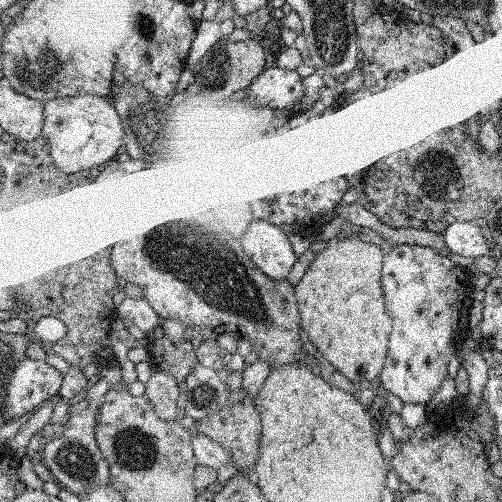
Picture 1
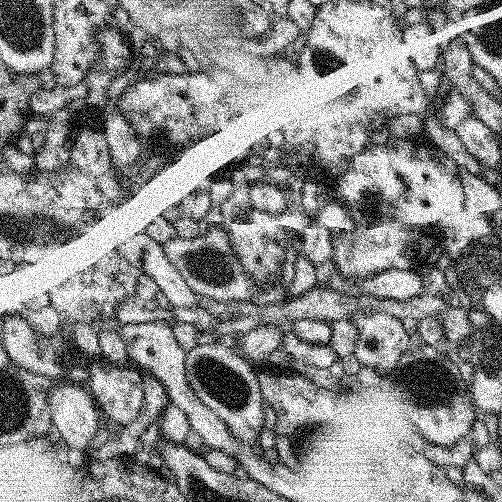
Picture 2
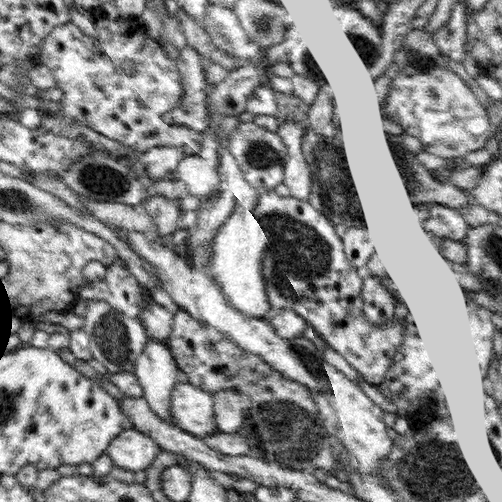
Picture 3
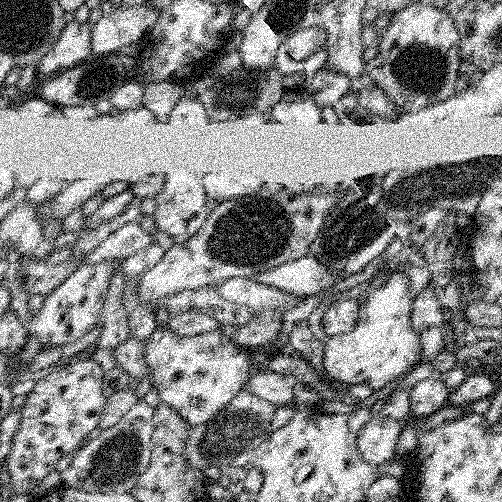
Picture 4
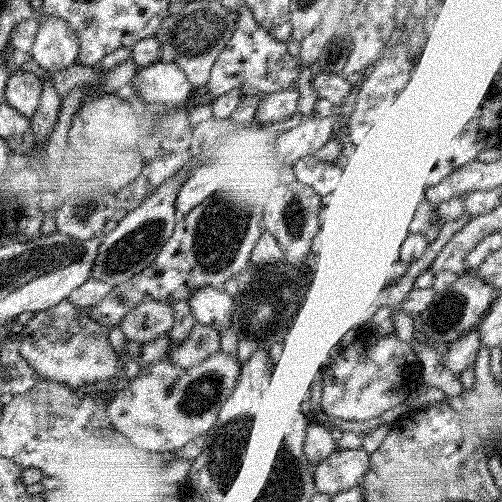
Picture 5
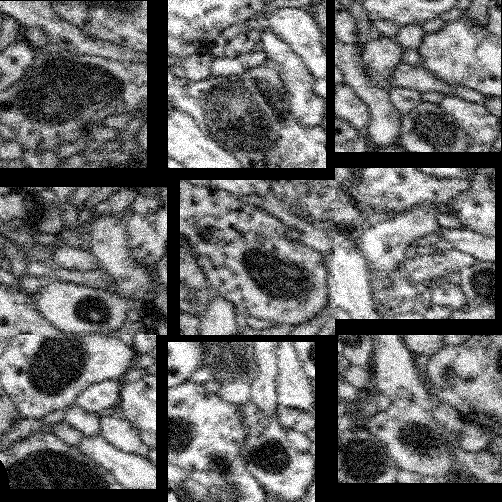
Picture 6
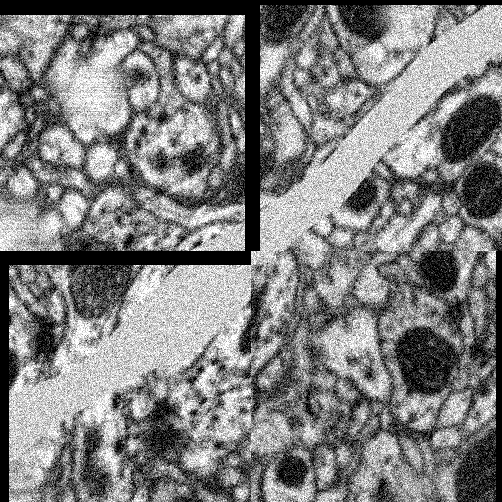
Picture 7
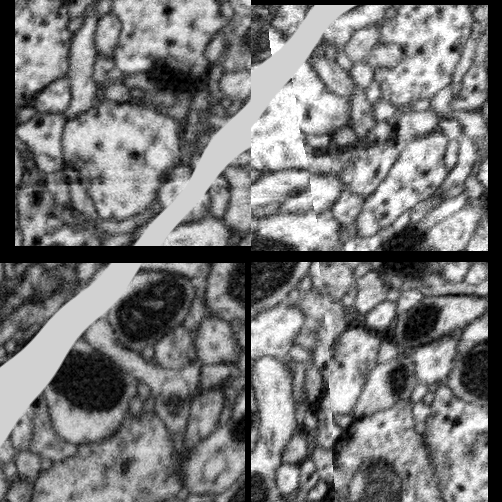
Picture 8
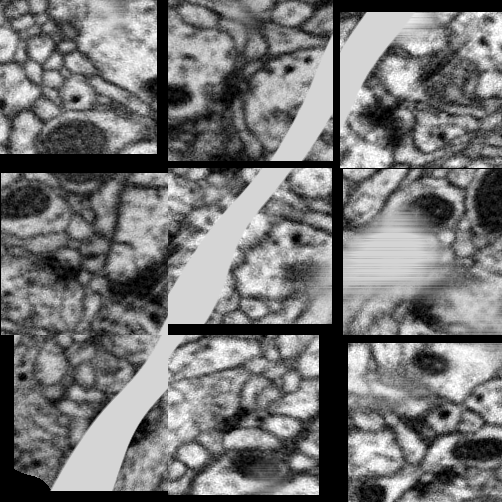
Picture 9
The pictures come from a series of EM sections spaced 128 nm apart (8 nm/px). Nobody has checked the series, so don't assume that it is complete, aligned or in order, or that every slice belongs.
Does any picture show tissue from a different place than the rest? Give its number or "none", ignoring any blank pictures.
1

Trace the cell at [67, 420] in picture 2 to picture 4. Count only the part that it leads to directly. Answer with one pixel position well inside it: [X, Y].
[72, 46]

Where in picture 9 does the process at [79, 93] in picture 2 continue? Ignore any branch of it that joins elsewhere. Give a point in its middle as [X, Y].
[51, 367]

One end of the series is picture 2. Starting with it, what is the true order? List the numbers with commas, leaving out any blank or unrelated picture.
2, 9, 8, 4, 5, 3, 6, 7

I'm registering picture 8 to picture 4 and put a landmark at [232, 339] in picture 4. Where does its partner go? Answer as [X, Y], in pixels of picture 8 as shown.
[262, 165]

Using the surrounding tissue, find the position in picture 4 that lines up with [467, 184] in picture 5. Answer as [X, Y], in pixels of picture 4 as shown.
[47, 270]

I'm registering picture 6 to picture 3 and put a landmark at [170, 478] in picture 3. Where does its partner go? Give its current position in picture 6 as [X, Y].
[346, 25]

